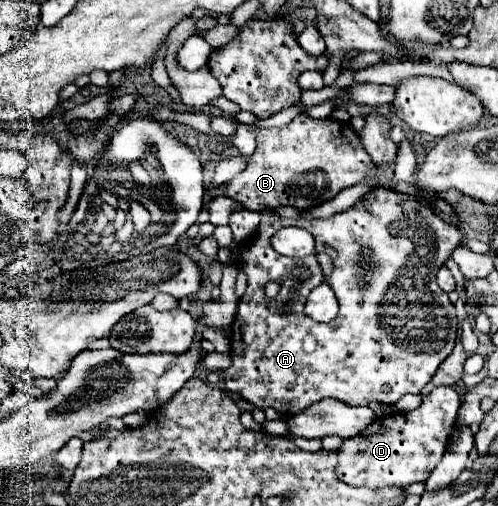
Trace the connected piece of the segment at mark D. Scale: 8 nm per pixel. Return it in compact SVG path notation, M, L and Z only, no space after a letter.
M440 386L424 398L420 408L374 420L364 432L348 438L340 446L336 468L338 478L352 486L366 486L374 490L384 486L404 488L414 482L424 482L448 448L458 408L460 394L452 386Z

